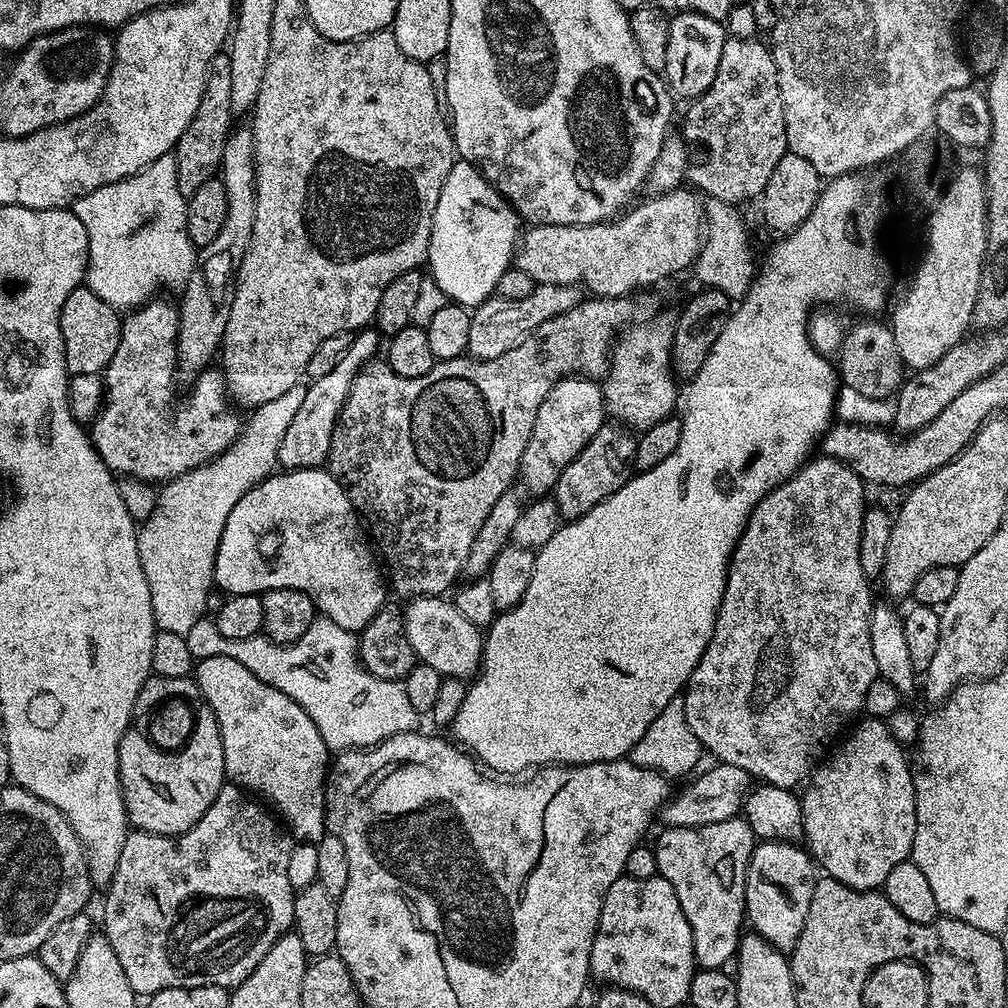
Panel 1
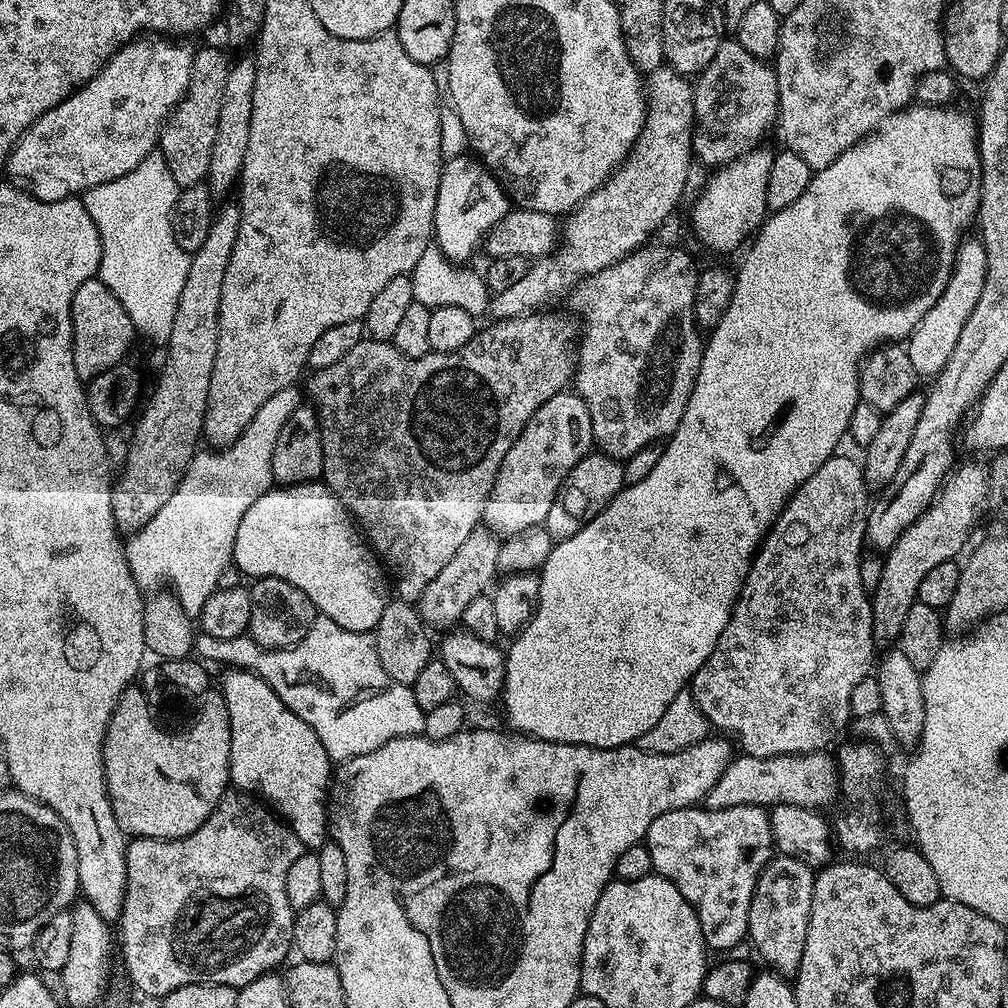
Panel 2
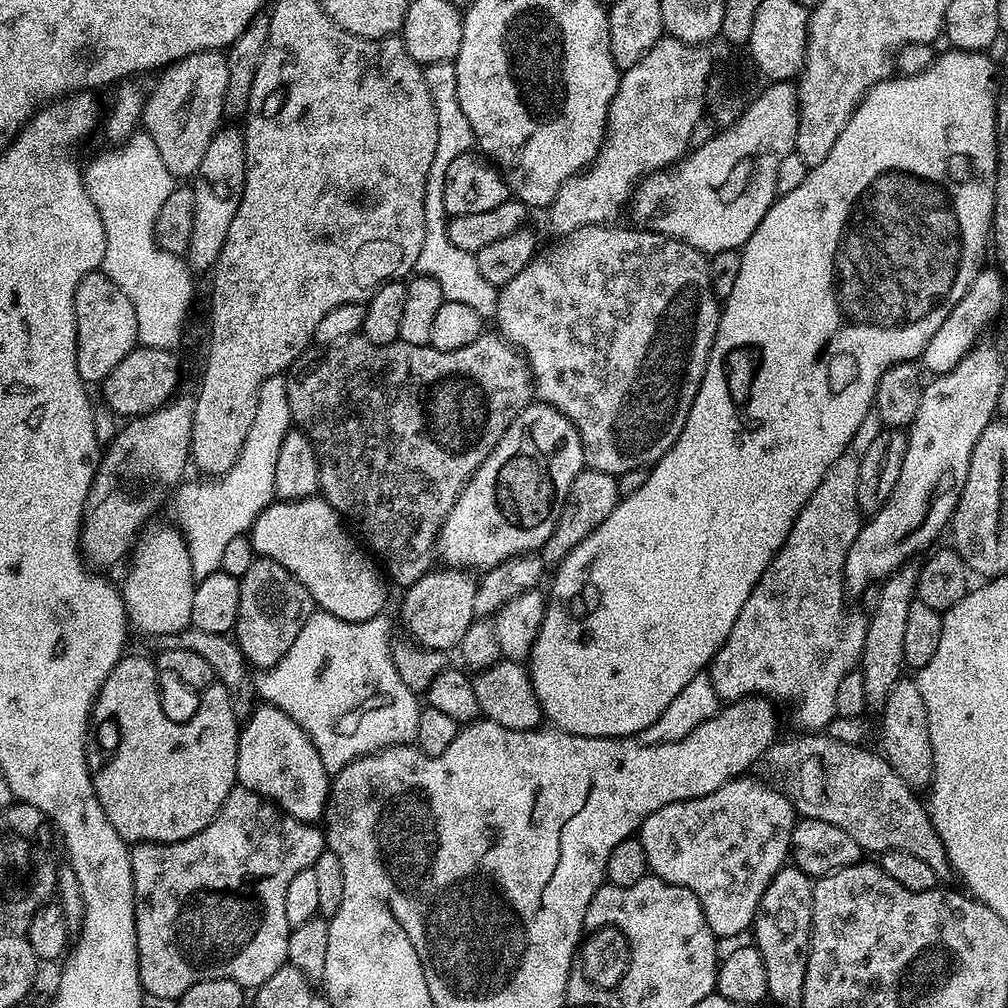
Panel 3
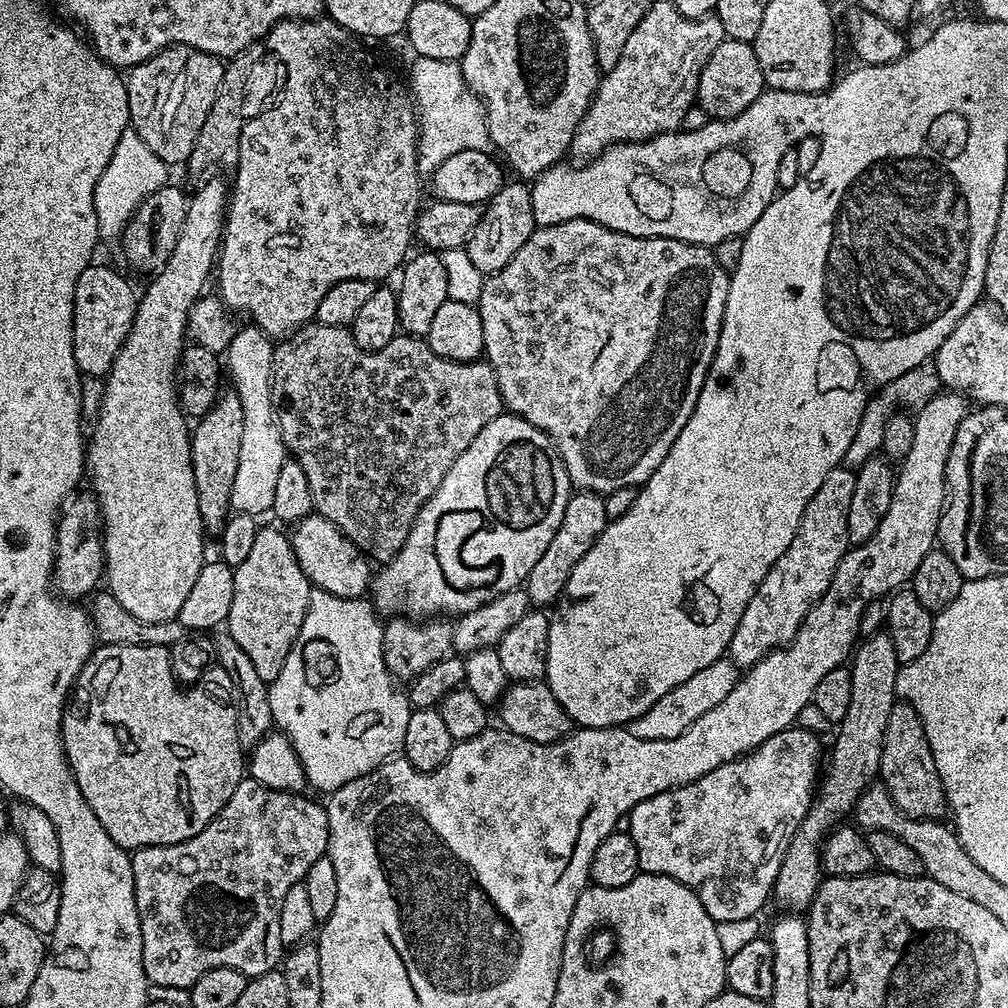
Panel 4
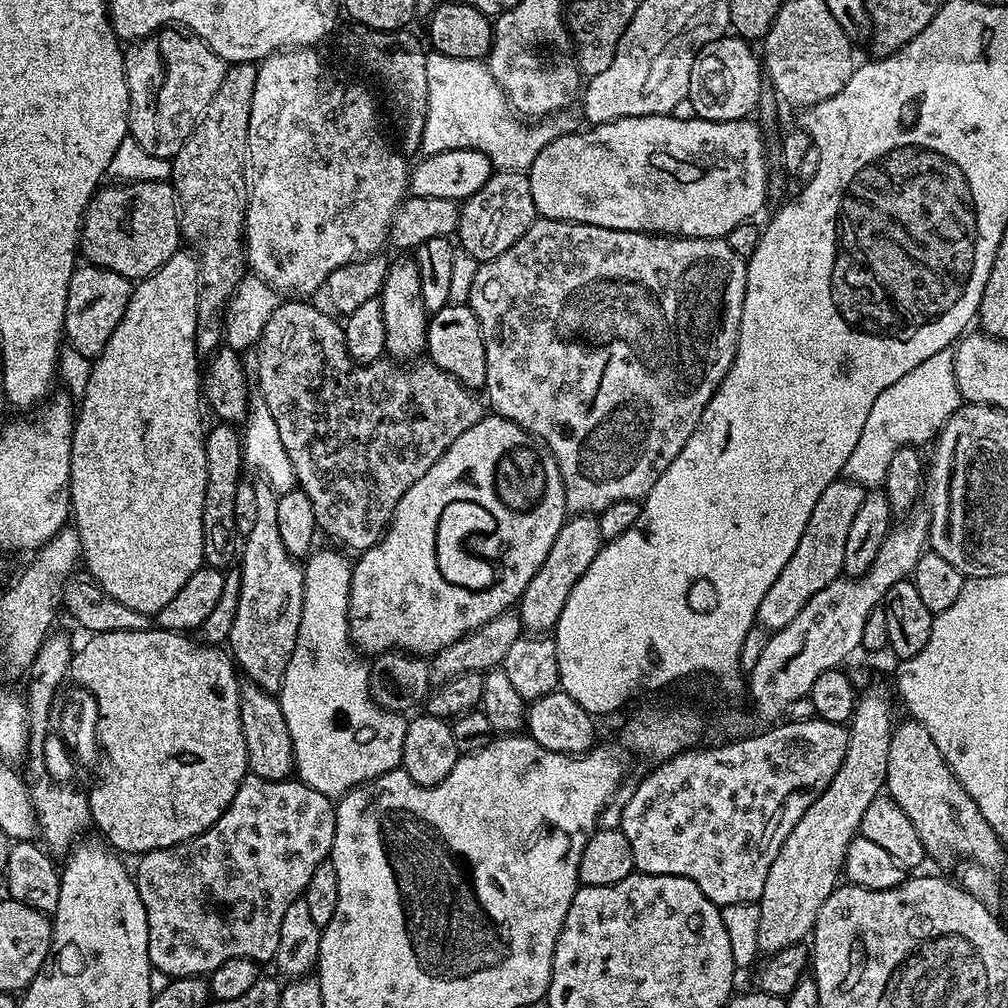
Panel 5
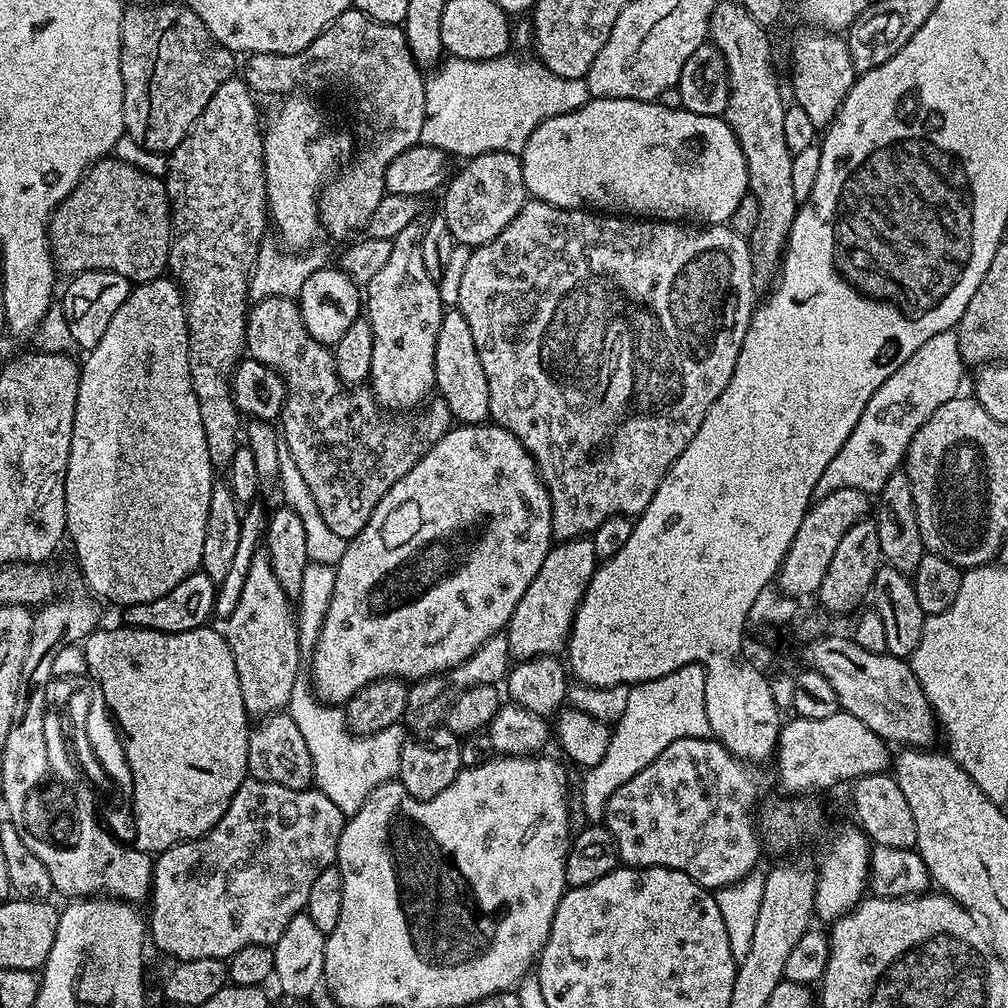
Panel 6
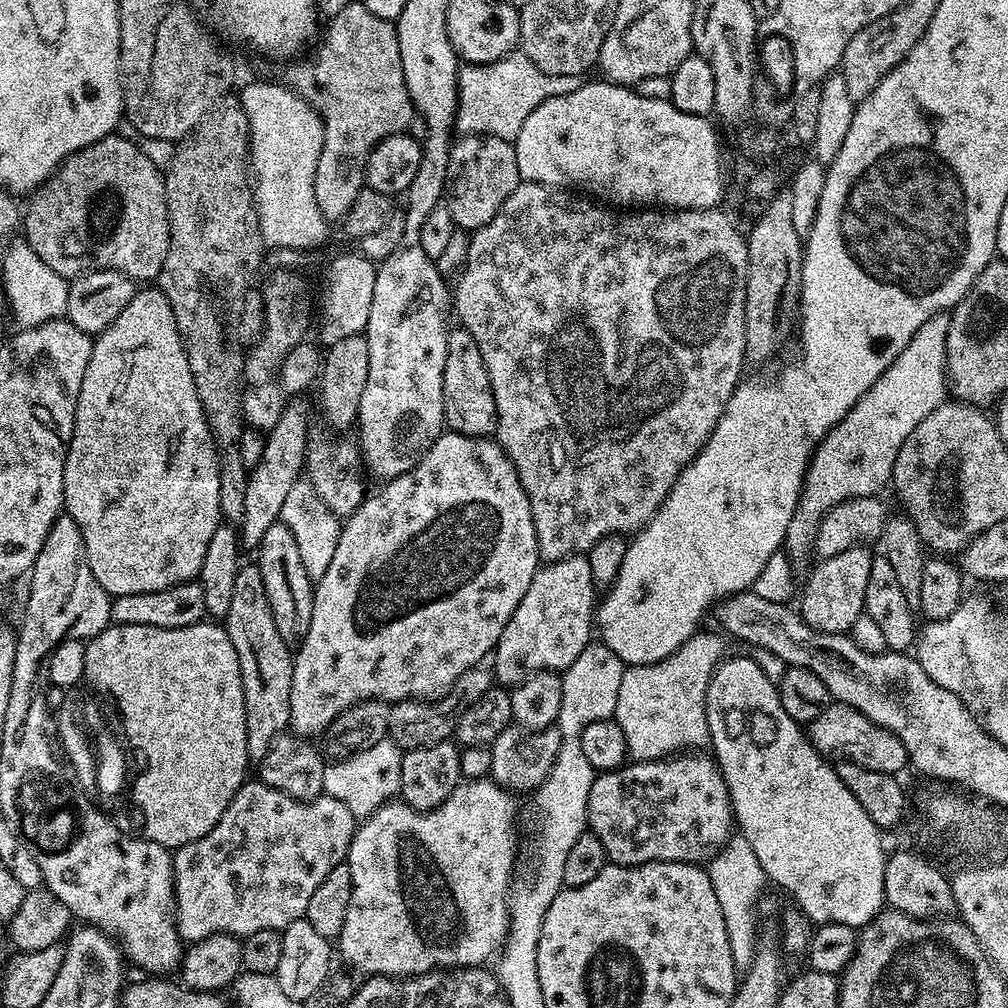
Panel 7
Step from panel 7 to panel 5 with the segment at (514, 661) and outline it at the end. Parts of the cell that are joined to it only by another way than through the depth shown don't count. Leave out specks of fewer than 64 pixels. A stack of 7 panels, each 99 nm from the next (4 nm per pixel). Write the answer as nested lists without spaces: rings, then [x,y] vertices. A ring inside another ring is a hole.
[[[576,514],[565,519],[558,530],[558,538],[554,538],[554,546],[550,546],[550,554],[546,554],[546,562],[538,566],[538,574],[530,578],[530,586],[526,586],[518,601],[521,625],[529,633],[548,634],[555,629],[562,614],[562,606],[566,606],[566,598],[570,598],[570,590],[574,590],[578,578],[586,574],[590,562],[594,562],[601,547],[599,522],[595,515]]]

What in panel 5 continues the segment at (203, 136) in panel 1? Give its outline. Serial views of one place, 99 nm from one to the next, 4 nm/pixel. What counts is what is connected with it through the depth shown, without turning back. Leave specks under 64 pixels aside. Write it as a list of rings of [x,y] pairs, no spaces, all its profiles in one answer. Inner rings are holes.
[[[165,26],[151,36],[143,37],[131,45],[124,54],[124,73],[128,79],[128,131],[131,139],[163,160],[171,160],[182,150],[185,140],[192,134],[218,86],[222,86],[226,62],[204,41],[176,26]]]

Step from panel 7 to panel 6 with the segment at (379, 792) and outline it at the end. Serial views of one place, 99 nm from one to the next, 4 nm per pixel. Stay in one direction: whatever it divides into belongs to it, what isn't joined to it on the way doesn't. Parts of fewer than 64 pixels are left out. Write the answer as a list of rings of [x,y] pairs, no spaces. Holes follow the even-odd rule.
[[[299,678],[290,690],[290,702],[286,709],[288,716],[294,718],[310,744],[316,764],[315,791],[326,794],[350,818],[357,816],[368,804],[378,789],[395,785],[398,781],[398,758],[402,758],[402,746],[406,743],[403,734],[396,728],[382,730],[369,740],[349,740],[338,734],[344,721],[344,708],[324,703],[312,691],[307,679]]]

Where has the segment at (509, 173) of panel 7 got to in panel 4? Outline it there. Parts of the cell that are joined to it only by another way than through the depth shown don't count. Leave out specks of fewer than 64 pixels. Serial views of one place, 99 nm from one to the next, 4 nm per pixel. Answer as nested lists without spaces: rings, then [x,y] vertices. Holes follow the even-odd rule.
[[[524,182],[516,183],[520,184],[501,183],[500,189],[492,195],[491,200],[483,205],[478,226],[474,226],[472,237],[468,239],[466,250],[470,254],[470,264],[478,266],[478,270],[482,273],[491,274],[502,270],[502,266],[506,266],[506,262],[510,262],[510,258],[514,258],[514,254],[518,254],[518,250],[538,227],[532,213],[532,193],[529,185]]]

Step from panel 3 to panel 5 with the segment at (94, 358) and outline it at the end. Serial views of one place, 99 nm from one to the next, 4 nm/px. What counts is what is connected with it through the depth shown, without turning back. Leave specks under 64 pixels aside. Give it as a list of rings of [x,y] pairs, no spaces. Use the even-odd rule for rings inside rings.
[[[95,266],[77,267],[68,283],[66,298],[63,335],[67,343],[83,356],[99,356],[106,342],[110,342],[110,334],[114,334],[130,302],[133,287],[133,281],[127,280],[122,274],[114,274],[110,270]]]

